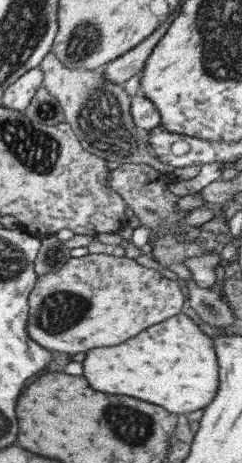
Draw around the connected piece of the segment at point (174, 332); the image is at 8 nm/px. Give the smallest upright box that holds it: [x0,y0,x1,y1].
[84,312,219,415]

